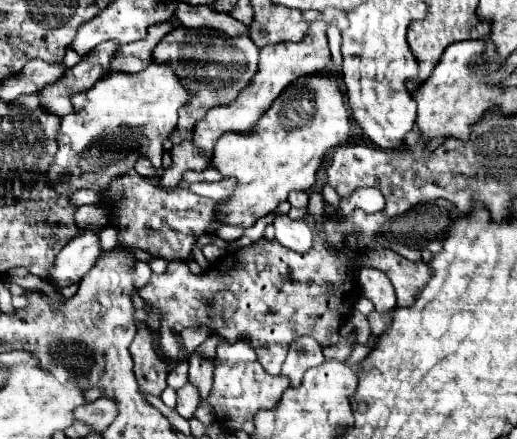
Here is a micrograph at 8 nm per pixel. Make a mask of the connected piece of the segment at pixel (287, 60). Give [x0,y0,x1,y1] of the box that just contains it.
[160,20,330,188]

